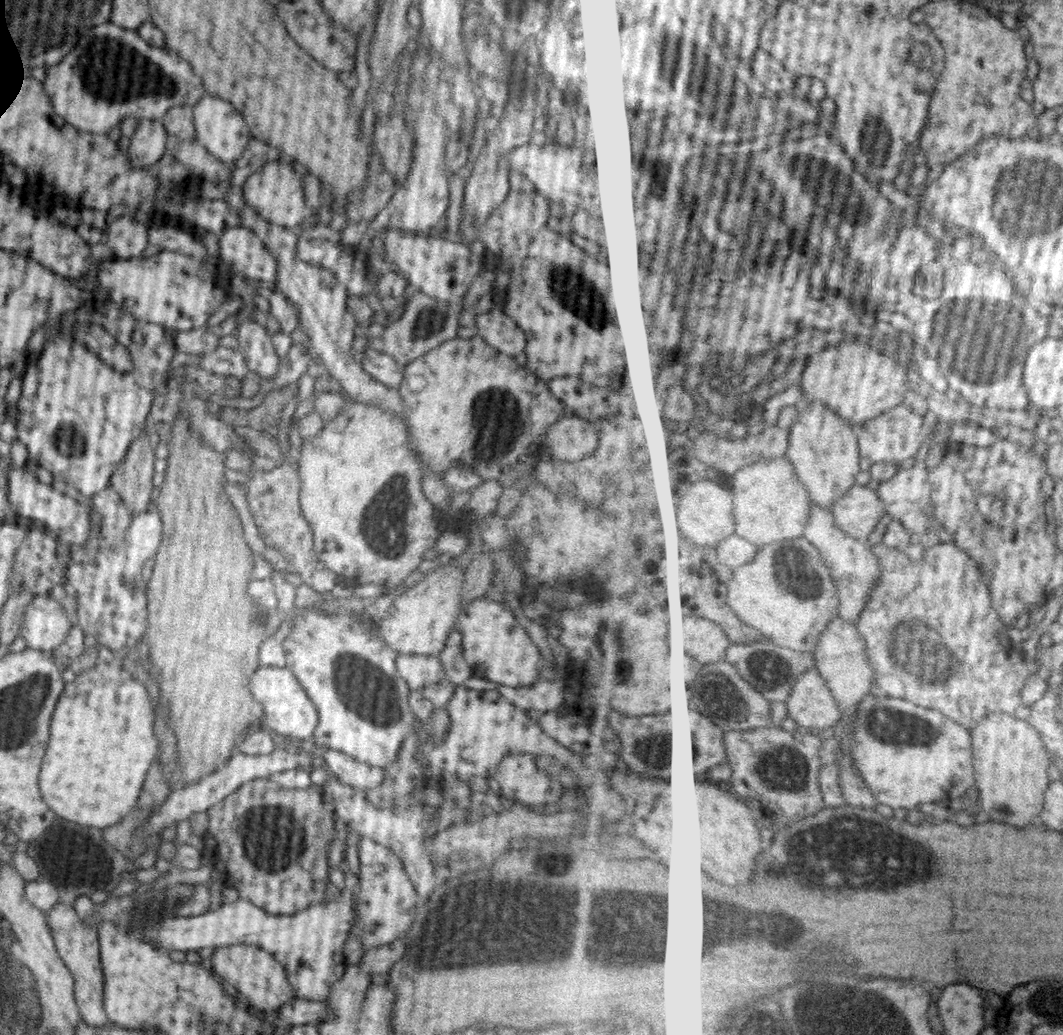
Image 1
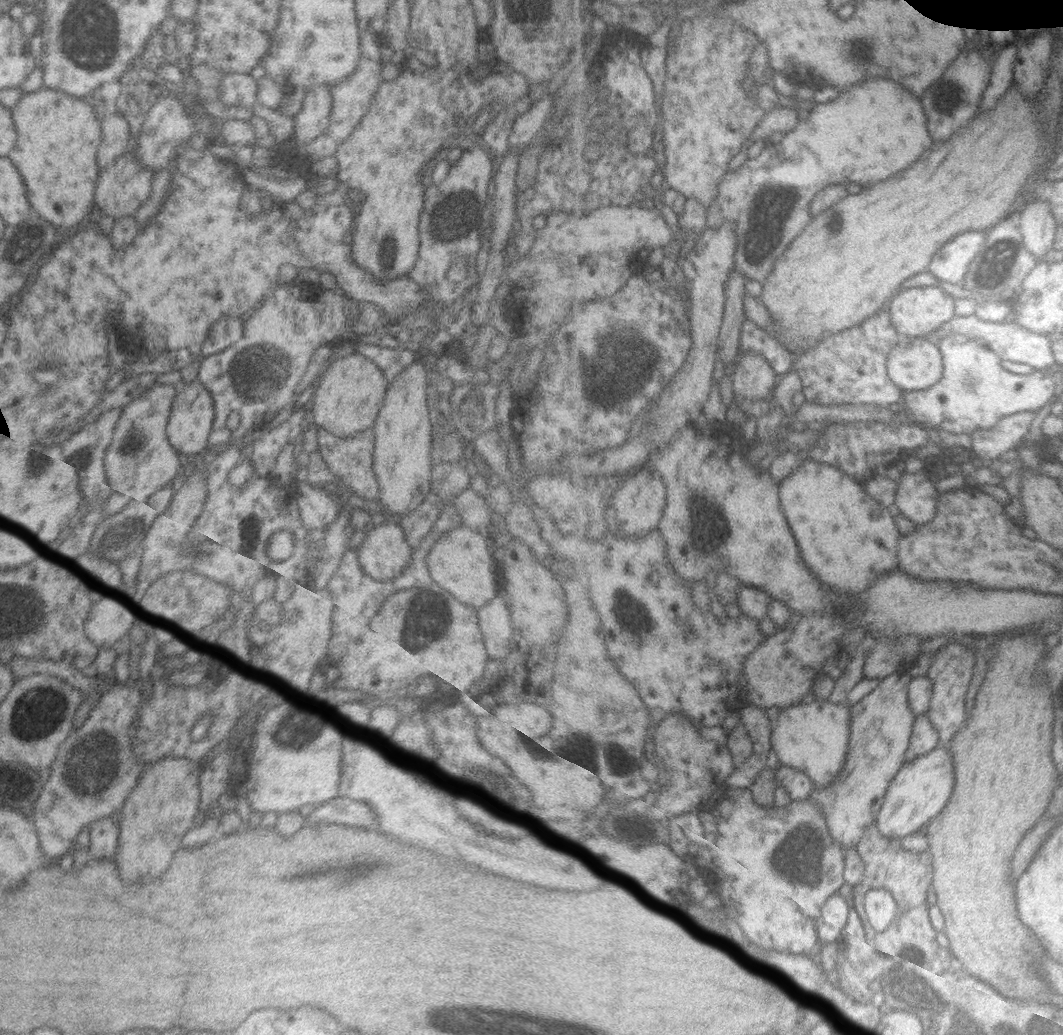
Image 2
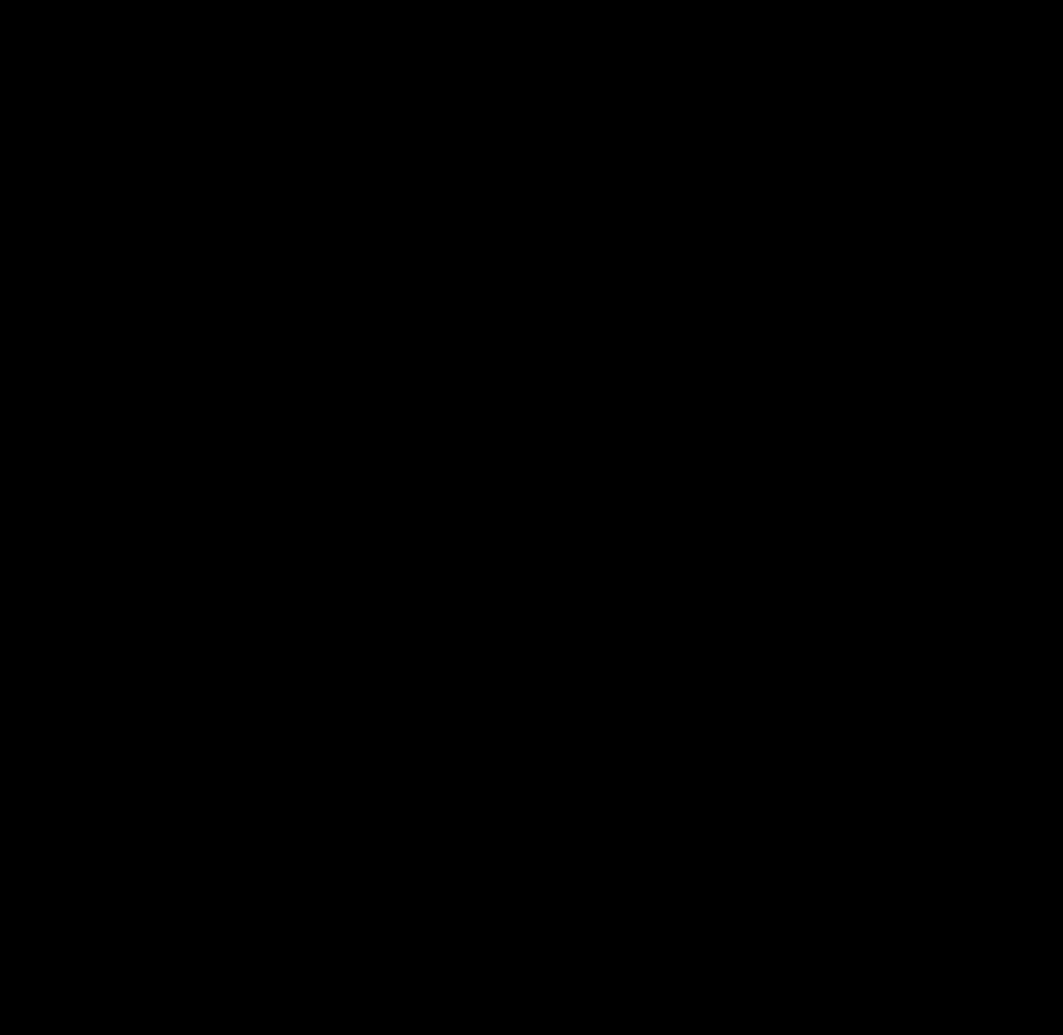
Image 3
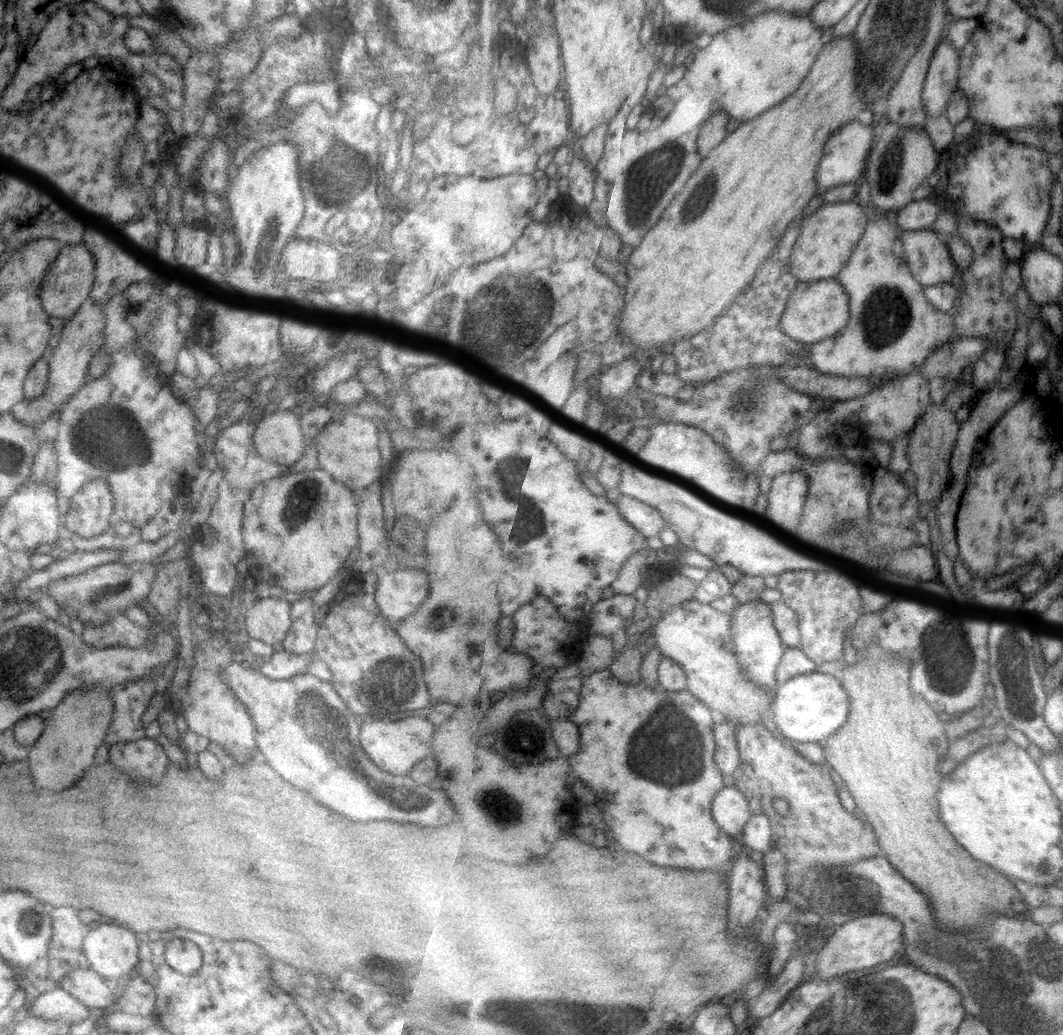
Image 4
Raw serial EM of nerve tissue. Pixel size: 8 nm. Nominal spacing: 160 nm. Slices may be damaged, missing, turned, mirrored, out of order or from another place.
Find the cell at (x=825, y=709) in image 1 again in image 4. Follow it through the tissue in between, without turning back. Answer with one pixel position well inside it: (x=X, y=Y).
(x=267, y=622)

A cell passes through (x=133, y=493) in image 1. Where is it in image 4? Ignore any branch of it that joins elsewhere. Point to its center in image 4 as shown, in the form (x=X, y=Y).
(x=931, y=444)

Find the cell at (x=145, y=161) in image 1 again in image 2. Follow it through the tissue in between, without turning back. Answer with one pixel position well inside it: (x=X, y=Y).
(x=1039, y=228)

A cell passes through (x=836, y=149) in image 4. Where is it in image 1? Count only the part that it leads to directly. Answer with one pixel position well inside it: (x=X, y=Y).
(x=220, y=129)

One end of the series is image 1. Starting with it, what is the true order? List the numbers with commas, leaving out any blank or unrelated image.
1, 2, 4

